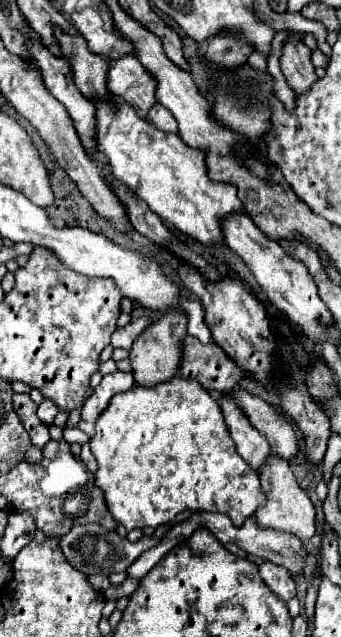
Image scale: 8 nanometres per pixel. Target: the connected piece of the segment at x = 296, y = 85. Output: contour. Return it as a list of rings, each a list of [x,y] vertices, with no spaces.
[[[290,33],[286,39],[282,57],[280,57],[280,69],[290,85],[290,89],[296,95],[302,95],[316,83],[316,73],[314,65],[310,63],[310,49],[298,39],[300,33]]]

